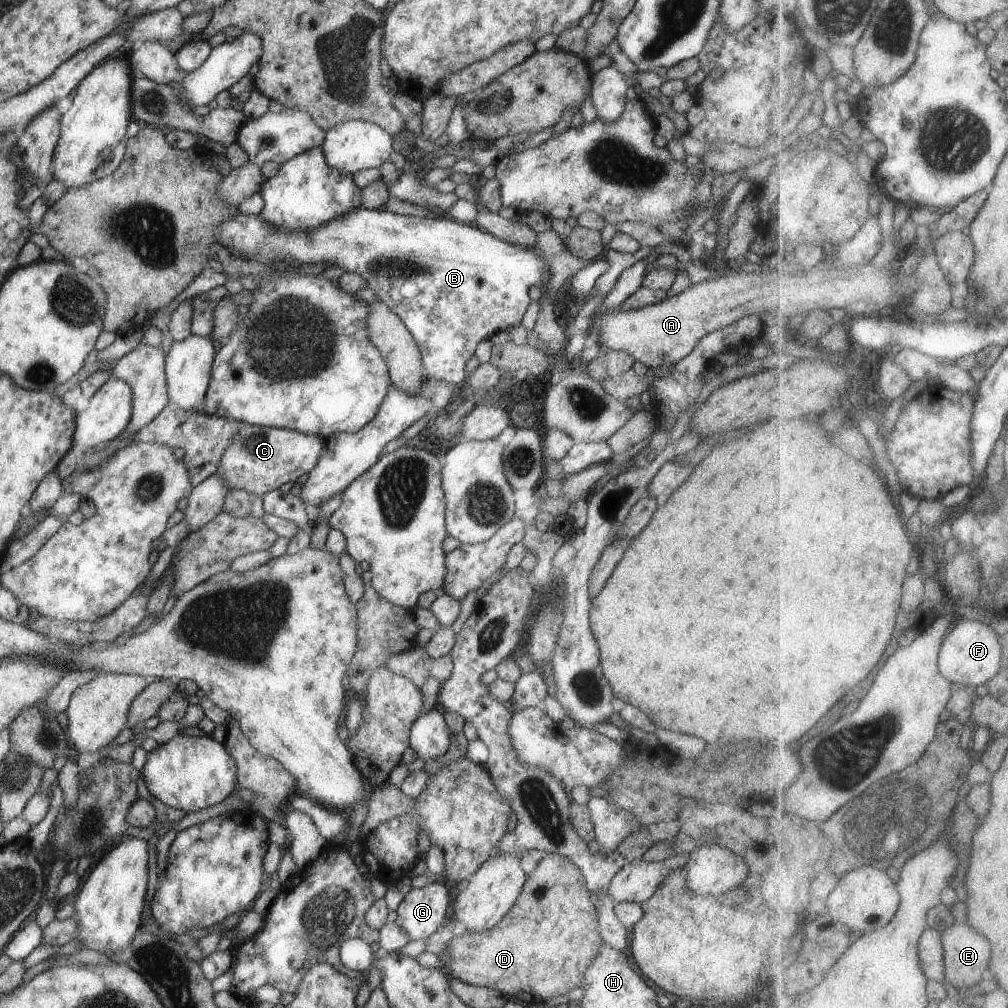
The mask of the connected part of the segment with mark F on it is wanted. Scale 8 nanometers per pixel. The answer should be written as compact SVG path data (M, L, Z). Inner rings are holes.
M964 618L948 635L944 643L939 663L941 670L952 681L959 682L963 688L988 685L1000 674L1004 662L1004 640L990 623Z

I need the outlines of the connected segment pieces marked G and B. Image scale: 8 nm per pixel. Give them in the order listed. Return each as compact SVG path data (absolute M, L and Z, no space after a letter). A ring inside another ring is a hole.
M430 877L426 886L411 889L396 909L396 922L408 933L410 940L418 940L433 935L446 922L448 904L453 901L452 887L438 877Z
M360 206L360 208L351 210L341 217L336 217L331 221L325 222L325 225L315 226L314 229L310 229L307 233L301 233L300 231L289 233L284 229L275 229L260 215L248 216L238 212L237 216L234 215L231 219L216 226L214 234L219 243L222 243L226 248L232 249L244 259L254 259L255 261L270 264L286 262L294 268L300 267L301 264L318 264L318 262L322 262L322 264L339 266L343 271L349 273L359 274L367 282L366 287L370 288L370 290L374 290L377 298L400 317L400 320L406 325L410 334L414 337L421 354L423 369L426 372L427 378L434 381L452 383L457 386L461 386L461 384L466 381L466 362L474 356L476 346L478 346L482 340L489 339L493 333L507 331L511 327L520 325L522 318L524 318L524 314L528 313L528 308L532 301L528 296L530 286L541 286L544 281L548 281L551 278L551 269L549 268L547 260L543 257L543 254L536 249L506 242L504 239L496 238L493 234L484 231L480 227L474 225L469 226L468 223L448 220L448 218L440 218L434 215L426 218L399 215L388 211L385 207L376 210L365 209Z

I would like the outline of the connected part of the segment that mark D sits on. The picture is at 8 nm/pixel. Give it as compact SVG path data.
M547 853L537 862L534 871L530 875L527 875L522 892L516 899L514 906L504 915L504 918L500 922L497 922L497 925L492 930L484 933L461 932L449 942L451 960L449 964L444 965L444 968L450 974L450 977L452 977L452 980L476 986L488 986L498 990L498 992L501 992L508 998L520 997L521 1000L532 1001L534 1003L544 1003L548 998L556 998L556 996L567 994L572 989L582 987L586 969L597 957L600 947L603 945L603 938L599 931L596 904L592 901L588 891L589 889L585 885L585 878L581 870L569 858L556 853Z

